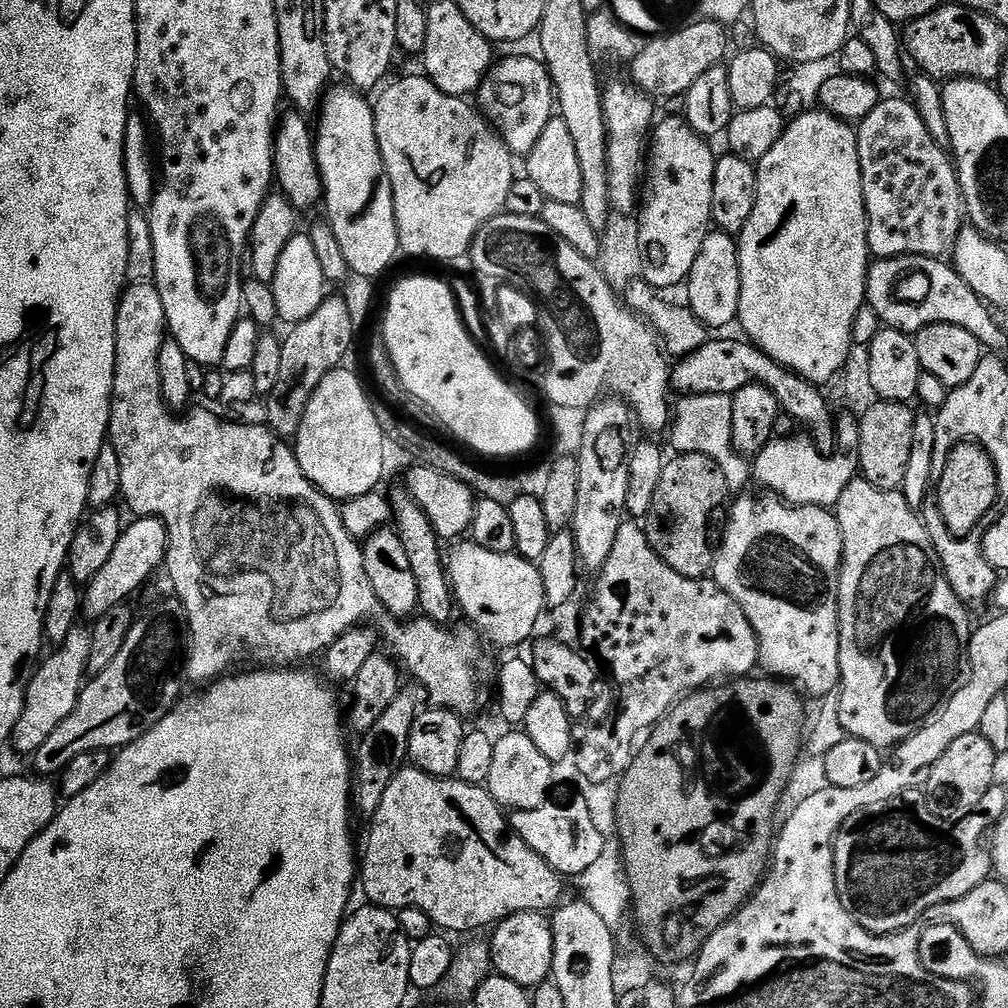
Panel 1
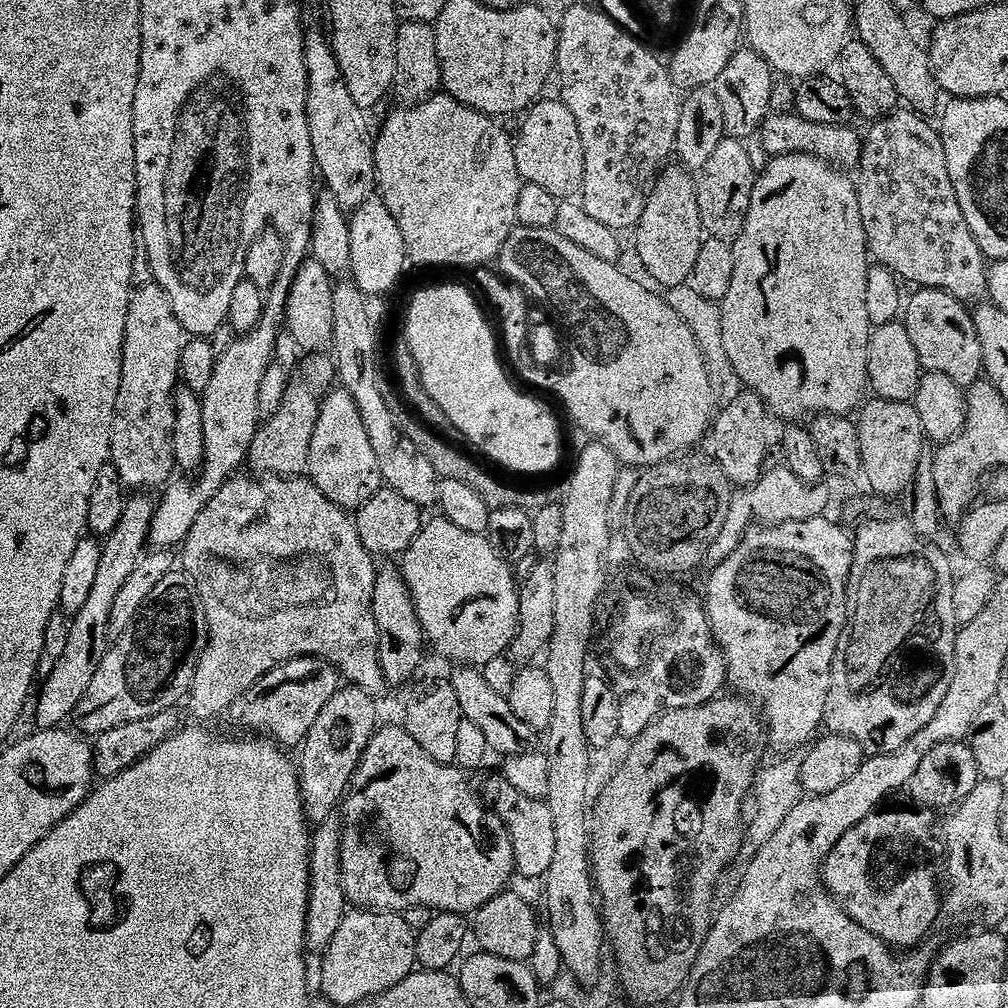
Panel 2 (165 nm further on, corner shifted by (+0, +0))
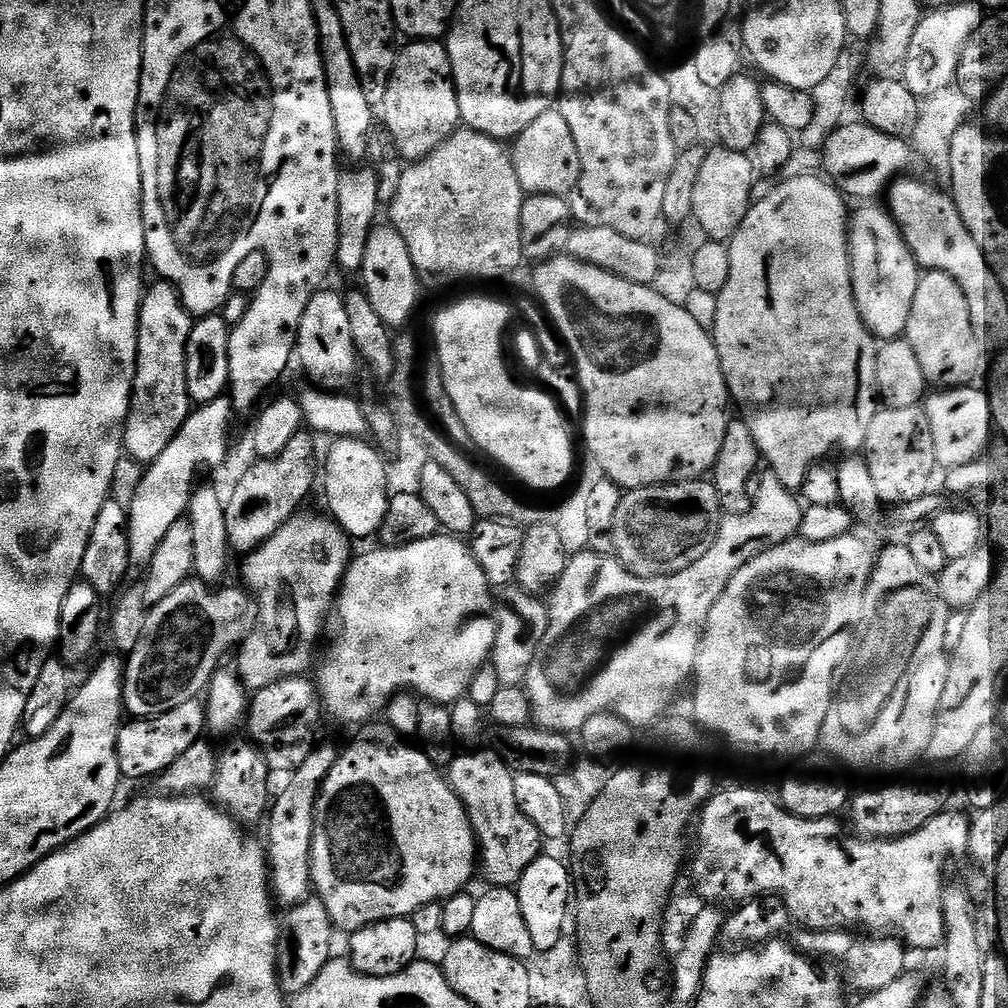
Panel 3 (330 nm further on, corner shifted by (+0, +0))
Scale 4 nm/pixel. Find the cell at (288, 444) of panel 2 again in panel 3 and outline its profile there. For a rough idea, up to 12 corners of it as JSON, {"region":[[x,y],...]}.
{"region":[[301,430],[241,474],[224,506],[228,547],[256,551],[318,484]]}

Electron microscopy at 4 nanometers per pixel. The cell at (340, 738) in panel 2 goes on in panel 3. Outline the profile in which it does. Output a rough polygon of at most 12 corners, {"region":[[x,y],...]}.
{"region":[[317,747],[271,801],[275,903],[313,891],[314,810],[337,749]]}

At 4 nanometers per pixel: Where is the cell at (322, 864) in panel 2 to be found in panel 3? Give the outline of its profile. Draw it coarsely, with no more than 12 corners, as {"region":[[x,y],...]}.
{"region":[[315,894],[283,914],[276,981],[306,990],[333,959],[334,925]]}

